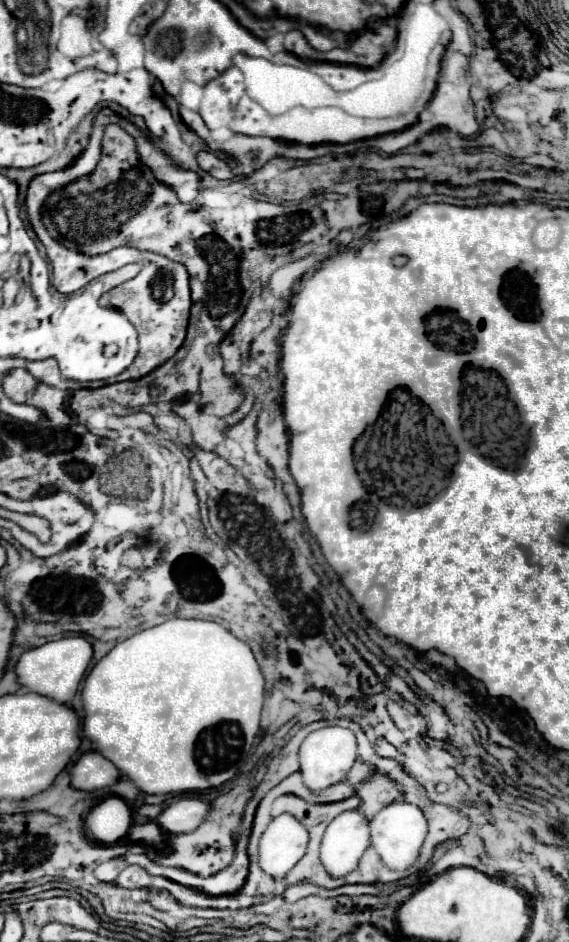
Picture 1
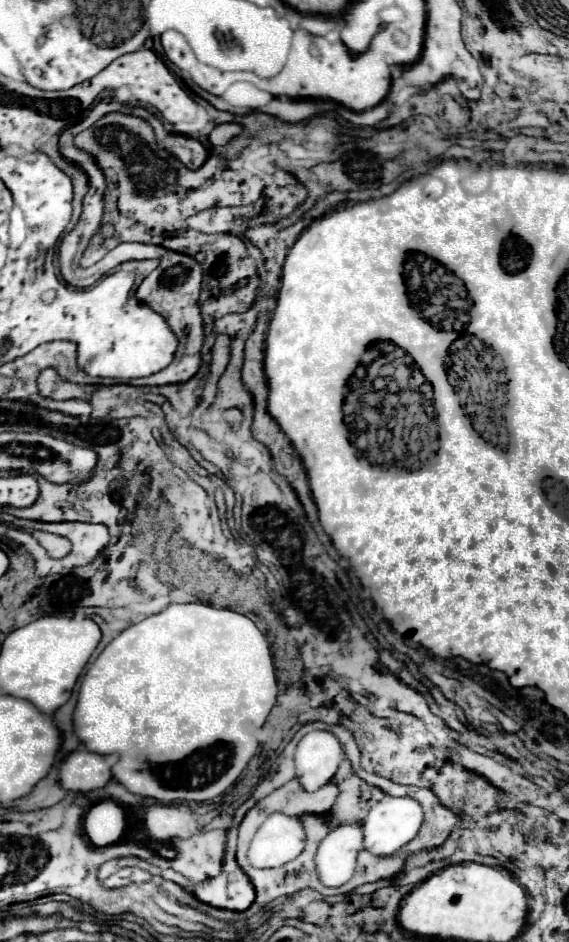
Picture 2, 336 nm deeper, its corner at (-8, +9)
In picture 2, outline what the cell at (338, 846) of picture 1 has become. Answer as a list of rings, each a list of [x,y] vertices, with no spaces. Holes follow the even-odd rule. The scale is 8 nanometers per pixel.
[[[338,825],[322,839],[316,853],[316,867],[326,887],[340,887],[350,881],[356,869],[356,857],[362,851],[362,841],[360,825]]]

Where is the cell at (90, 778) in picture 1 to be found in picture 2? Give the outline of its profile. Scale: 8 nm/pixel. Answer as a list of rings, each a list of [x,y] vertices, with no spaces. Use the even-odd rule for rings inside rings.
[[[86,749],[72,751],[60,769],[60,785],[70,791],[92,791],[104,787],[112,779],[114,755],[98,755]]]

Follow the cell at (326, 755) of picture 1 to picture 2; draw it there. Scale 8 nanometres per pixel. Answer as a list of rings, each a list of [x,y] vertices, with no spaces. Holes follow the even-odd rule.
[[[330,731],[306,733],[296,749],[296,773],[306,791],[316,791],[336,775],[344,747]]]

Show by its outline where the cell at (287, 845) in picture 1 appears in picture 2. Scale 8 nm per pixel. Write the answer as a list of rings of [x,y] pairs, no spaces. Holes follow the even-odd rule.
[[[272,813],[256,831],[248,861],[254,867],[282,867],[302,853],[304,839],[304,827],[298,817]]]

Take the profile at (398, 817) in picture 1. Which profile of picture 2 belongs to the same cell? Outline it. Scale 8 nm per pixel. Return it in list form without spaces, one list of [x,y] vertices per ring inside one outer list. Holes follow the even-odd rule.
[[[386,795],[380,803],[376,803],[372,807],[372,811],[368,813],[368,817],[362,823],[364,829],[364,849],[368,849],[374,855],[394,855],[398,849],[402,849],[406,843],[410,843],[420,827],[422,827],[422,807],[418,801],[410,799],[410,797],[392,797]]]

